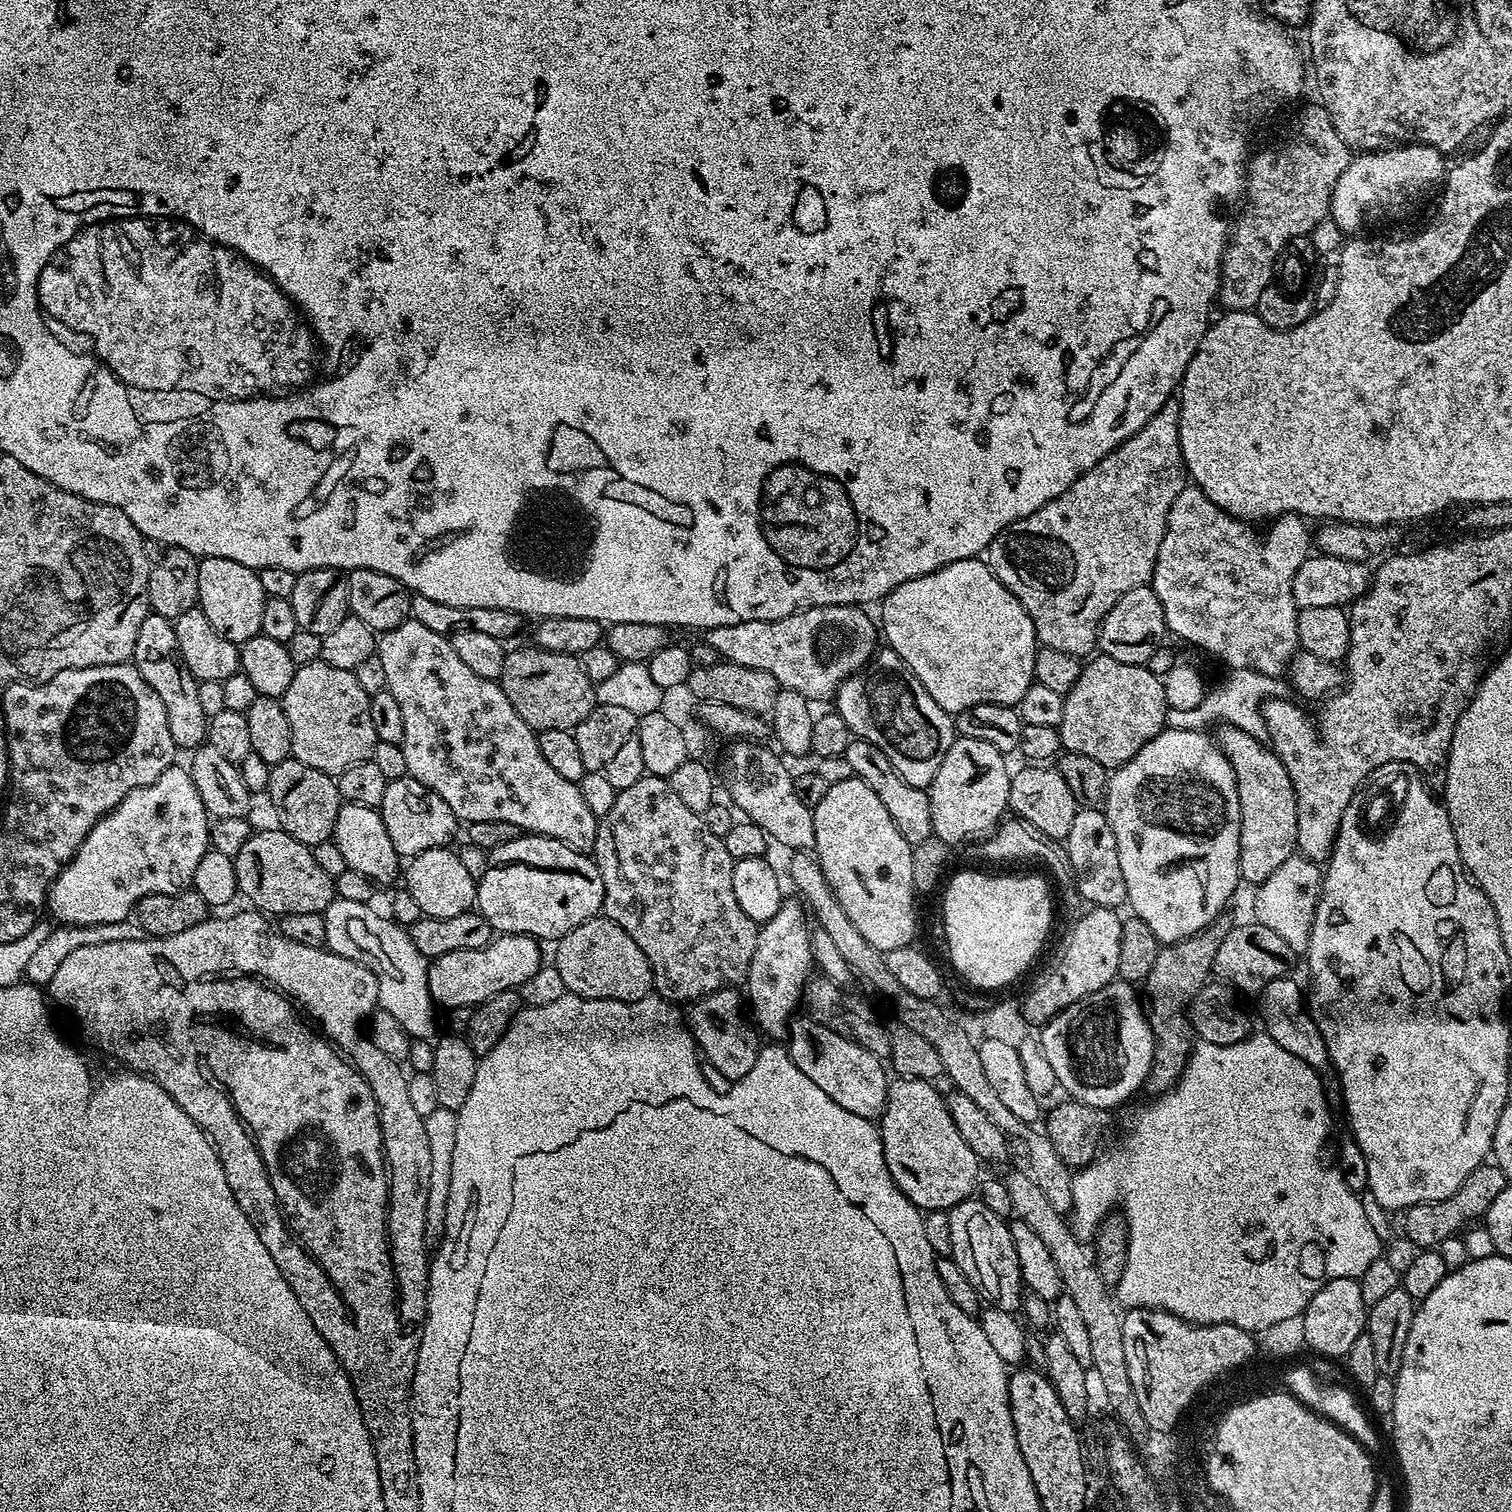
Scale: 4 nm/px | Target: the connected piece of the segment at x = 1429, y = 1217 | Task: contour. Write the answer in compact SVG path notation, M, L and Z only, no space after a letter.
M1485 1162L1478 1165L1468 1175L1466 1182L1462 1182L1460 1189L1454 1194L1450 1194L1450 1198L1442 1198L1438 1202L1429 1204L1416 1204L1403 1213L1404 1232L1408 1235L1409 1242L1417 1244L1415 1247L1420 1250L1439 1249L1440 1243L1444 1239L1457 1235L1465 1226L1479 1221L1487 1212L1490 1202L1494 1202L1494 1198L1498 1198L1498 1194L1502 1194L1502 1190L1507 1184L1509 1181L1496 1163Z

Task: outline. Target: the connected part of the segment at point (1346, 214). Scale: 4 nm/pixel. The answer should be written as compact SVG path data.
M1397 144L1374 152L1353 155L1338 178L1331 195L1330 218L1344 234L1356 234L1371 216L1384 216L1407 200L1416 200L1427 188L1441 183L1446 176L1445 153L1425 144Z

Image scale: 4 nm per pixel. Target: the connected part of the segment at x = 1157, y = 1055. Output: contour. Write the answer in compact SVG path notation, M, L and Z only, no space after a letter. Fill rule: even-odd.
M1222 914L1198 934L1180 940L1177 944L1163 945L1158 954L1158 962L1154 962L1154 970L1150 970L1148 979L1143 981L1142 992L1144 988L1148 1025L1154 1034L1154 1062L1146 1085L1147 1091L1152 1091L1152 1094L1167 1092L1184 1073L1184 1067L1194 1047L1188 1007L1194 994L1198 994L1198 990L1202 990L1204 985L1209 983L1218 946L1222 946L1222 941L1226 939L1226 934L1230 934L1233 926L1234 920L1231 920L1228 914Z

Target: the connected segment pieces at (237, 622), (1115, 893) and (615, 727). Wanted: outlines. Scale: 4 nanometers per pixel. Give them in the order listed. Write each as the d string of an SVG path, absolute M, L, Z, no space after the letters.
M203 557L198 566L198 606L210 618L214 630L237 646L260 635L262 606L265 602L260 573L255 568L230 562L230 558Z
M1096 806L1077 807L1074 814L1074 822L1070 825L1070 834L1066 841L1067 852L1070 858L1070 866L1073 868L1072 879L1075 891L1080 891L1084 900L1089 900L1089 905L1097 908L1119 909L1127 901L1126 881L1122 879L1122 866L1118 866L1118 842L1114 842L1114 830L1110 830L1110 822L1103 811Z
M597 704L592 713L574 730L582 762L586 762L586 770L602 774L602 778L608 779L618 790L638 782L638 778L645 775L642 745L638 743L639 725L640 717L630 714L630 710L623 706Z

